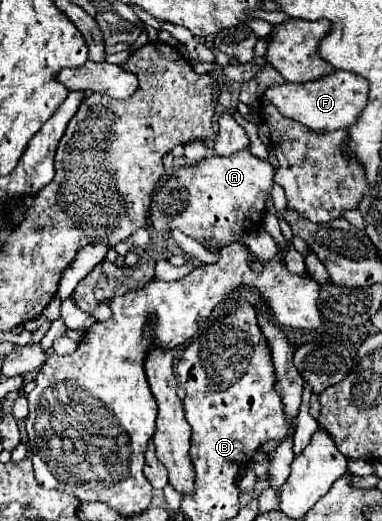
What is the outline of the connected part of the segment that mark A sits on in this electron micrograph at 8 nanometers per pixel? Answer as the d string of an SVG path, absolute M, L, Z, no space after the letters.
M236 152L232 156L210 156L198 162L196 166L186 166L174 170L172 176L168 176L164 182L156 186L156 192L152 194L152 206L150 206L150 222L156 230L182 230L186 236L202 242L210 240L210 246L214 250L220 250L232 242L238 242L242 234L248 230L262 230L264 222L264 210L266 210L266 198L272 192L274 186L274 174L276 168L262 158L252 156L250 152Z

